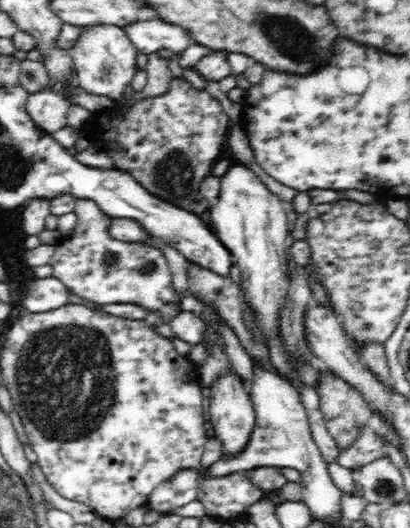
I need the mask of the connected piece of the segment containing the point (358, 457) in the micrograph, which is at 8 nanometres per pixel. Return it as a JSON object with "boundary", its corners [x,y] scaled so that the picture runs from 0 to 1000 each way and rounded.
{"boundary":[[[895,803],[880,809],[878,824],[829,856],[822,875],[834,884],[866,888],[934,862],[939,862],[934,831]]]}

